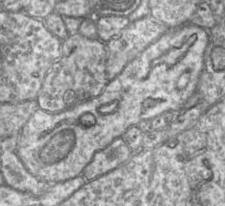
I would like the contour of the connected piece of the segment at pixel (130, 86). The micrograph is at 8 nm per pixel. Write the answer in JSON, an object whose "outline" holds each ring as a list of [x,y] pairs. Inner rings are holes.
{"outline":[[[187,23],[177,29],[170,29],[129,62],[119,75],[106,84],[98,96],[58,113],[38,108],[18,136],[17,155],[25,168],[33,176],[48,183],[66,181],[82,175],[94,154],[106,148],[116,138],[122,137],[128,128],[136,126],[142,120],[152,120],[165,112],[182,112],[186,101],[197,92],[203,70],[203,55],[208,43],[209,32],[201,27]],[[86,113],[95,117],[95,124],[85,127],[80,123],[81,116]]]}

